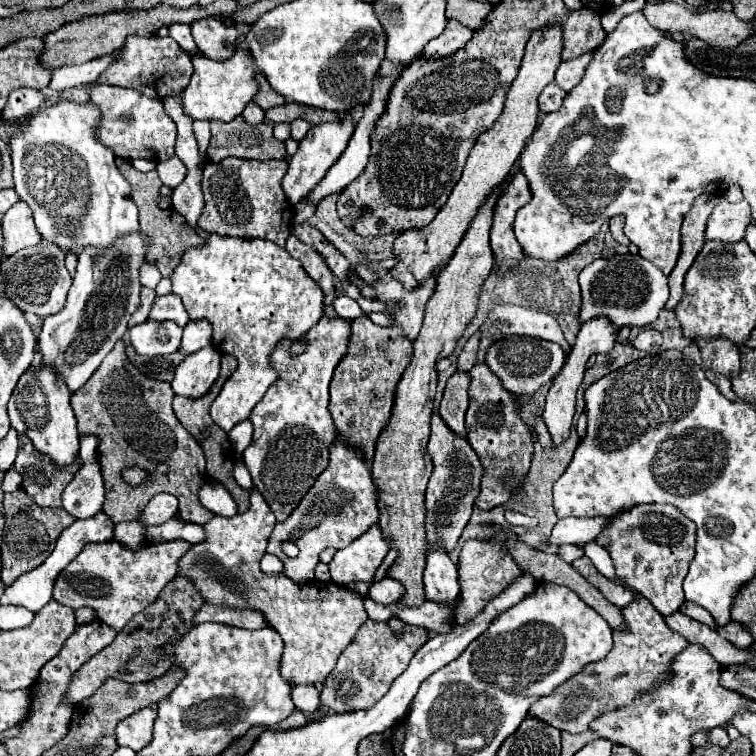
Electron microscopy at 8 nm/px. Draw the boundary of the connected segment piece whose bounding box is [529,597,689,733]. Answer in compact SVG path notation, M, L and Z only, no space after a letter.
M639 597L623 609L629 631L613 633L613 649L609 655L597 663L589 663L581 673L559 685L551 695L541 697L529 709L529 715L553 725L559 731L583 733L589 731L589 721L597 719L605 709L615 709L633 701L639 693L649 691L651 685L669 679L669 663L677 653L681 653L689 643L681 641L677 633L669 631L665 619L645 597Z

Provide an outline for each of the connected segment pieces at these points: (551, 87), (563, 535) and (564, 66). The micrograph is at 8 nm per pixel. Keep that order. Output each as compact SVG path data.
M555 81L549 83L549 85L541 91L541 95L539 95L539 107L541 107L541 111L543 111L543 113L559 111L561 105L563 105L565 95L567 95L567 93L565 93Z
M565 517L559 519L557 525L553 527L551 535L547 537L547 545L565 545L565 543L573 543L573 545L585 545L589 541L593 541L607 525L611 523L609 517L585 517L585 519L577 519L577 517Z
M593 51L585 53L585 55L579 55L571 61L563 61L555 73L555 81L565 89L565 91L571 91L585 75L585 69L587 65L591 63L593 59Z

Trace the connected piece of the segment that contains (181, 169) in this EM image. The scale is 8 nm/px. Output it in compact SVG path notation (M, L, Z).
M171 157L167 161L157 163L157 173L159 173L159 179L163 181L163 185L167 185L167 187L173 189L173 187L177 187L185 179L187 167L183 165L181 159Z

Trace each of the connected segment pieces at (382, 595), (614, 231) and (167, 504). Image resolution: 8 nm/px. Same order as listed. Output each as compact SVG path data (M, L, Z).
M385 577L383 581L371 585L369 595L373 597L373 601L377 601L381 605L387 605L387 603L391 605L391 603L397 603L405 595L405 587L399 581Z
M617 215L617 217L613 217L611 221L609 221L609 231L611 231L611 235L613 235L613 239L617 241L617 243L621 243L621 245L629 245L629 239L625 237L625 233L623 233L623 223L625 223L625 217L623 215Z
M159 493L149 501L139 521L145 527L149 527L149 525L161 525L169 519L175 519L175 515L177 515L177 499L173 495Z

